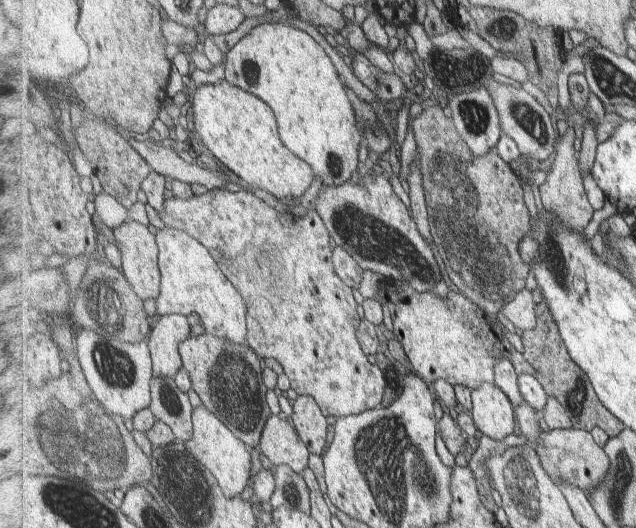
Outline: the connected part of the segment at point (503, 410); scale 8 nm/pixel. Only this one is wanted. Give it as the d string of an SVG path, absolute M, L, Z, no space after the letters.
M481 384L472 390L474 408L471 413L481 434L493 440L505 439L515 431L516 413L509 397L497 386Z

